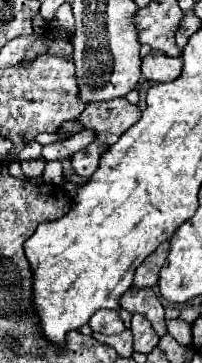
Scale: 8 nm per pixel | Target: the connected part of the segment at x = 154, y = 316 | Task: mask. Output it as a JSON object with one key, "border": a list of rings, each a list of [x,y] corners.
{"border":[[[129,289],[123,297],[121,297],[121,305],[129,311],[129,313],[141,313],[145,315],[155,333],[159,337],[167,335],[167,327],[165,327],[165,309],[159,303],[157,295],[153,293],[153,289]]]}

